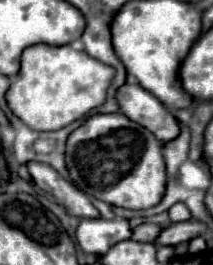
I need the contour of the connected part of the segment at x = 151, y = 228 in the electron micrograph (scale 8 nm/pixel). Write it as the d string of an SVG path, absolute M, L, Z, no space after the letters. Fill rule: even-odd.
M140 224L136 228L132 228L132 240L138 240L138 242L154 242L156 236L160 232L160 226L156 224Z

